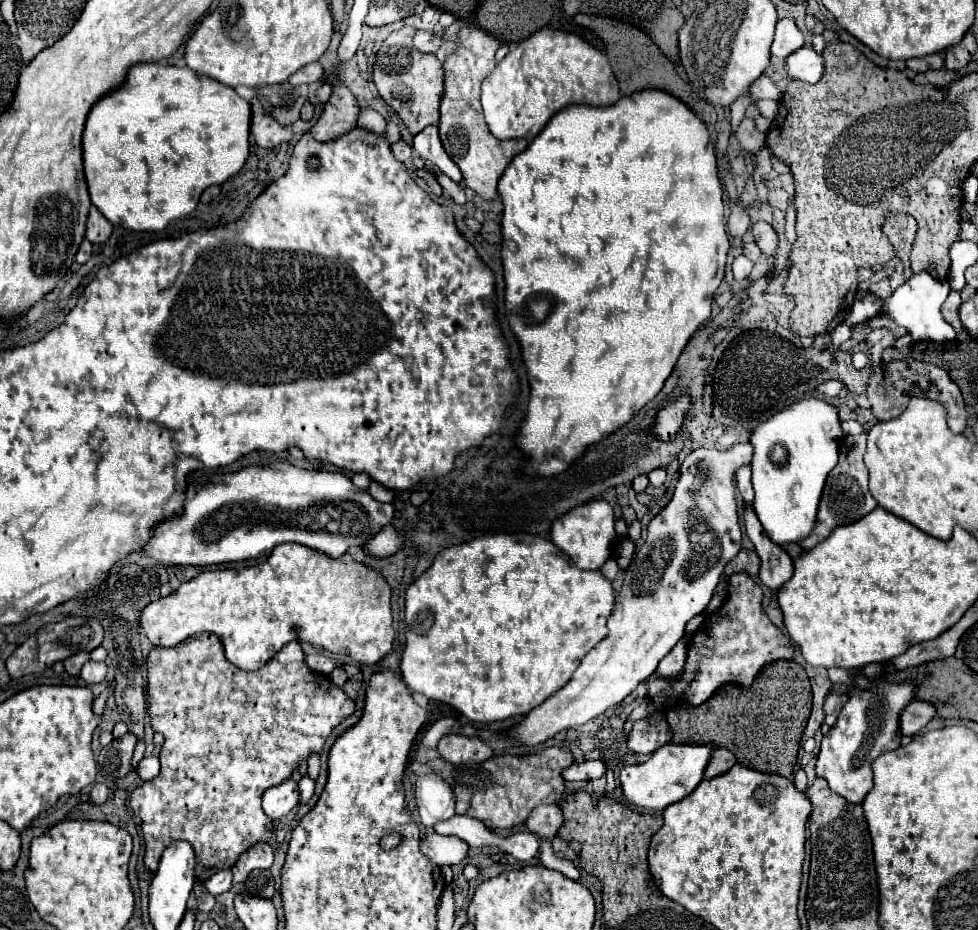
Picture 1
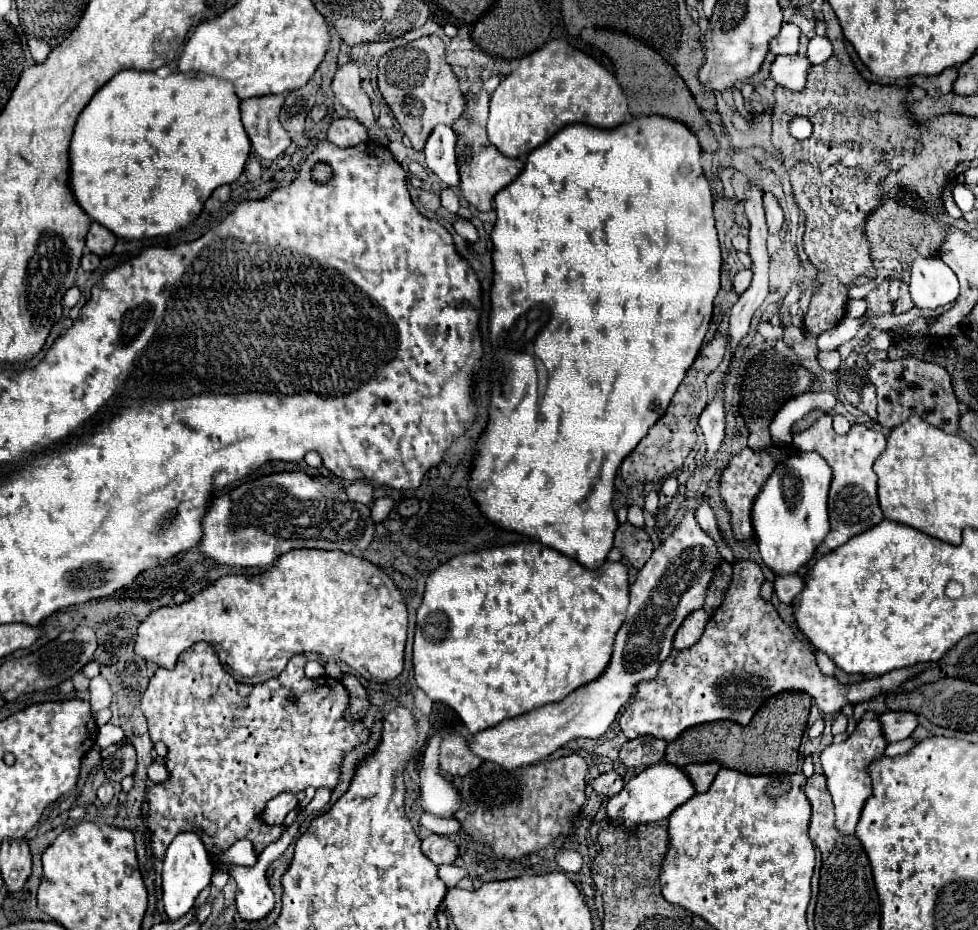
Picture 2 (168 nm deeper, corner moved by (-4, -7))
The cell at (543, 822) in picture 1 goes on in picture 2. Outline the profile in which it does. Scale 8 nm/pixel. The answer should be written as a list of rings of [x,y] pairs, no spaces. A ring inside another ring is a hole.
[[[563,850],[557,854],[557,862],[560,862],[560,868],[563,872],[577,872],[583,865],[582,856],[574,850]]]

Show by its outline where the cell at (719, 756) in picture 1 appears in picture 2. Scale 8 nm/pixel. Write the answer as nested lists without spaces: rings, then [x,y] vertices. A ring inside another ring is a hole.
[[[717,762],[687,764],[687,766],[683,766],[683,772],[689,776],[689,780],[691,780],[691,784],[695,786],[697,792],[705,792],[711,786],[711,782],[713,782],[715,774],[719,772],[719,768],[721,766]]]

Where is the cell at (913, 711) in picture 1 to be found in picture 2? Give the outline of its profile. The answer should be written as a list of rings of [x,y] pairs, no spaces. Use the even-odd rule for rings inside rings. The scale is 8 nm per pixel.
[[[885,712],[879,716],[881,732],[887,742],[899,742],[913,734],[917,728],[917,716],[911,712]]]

